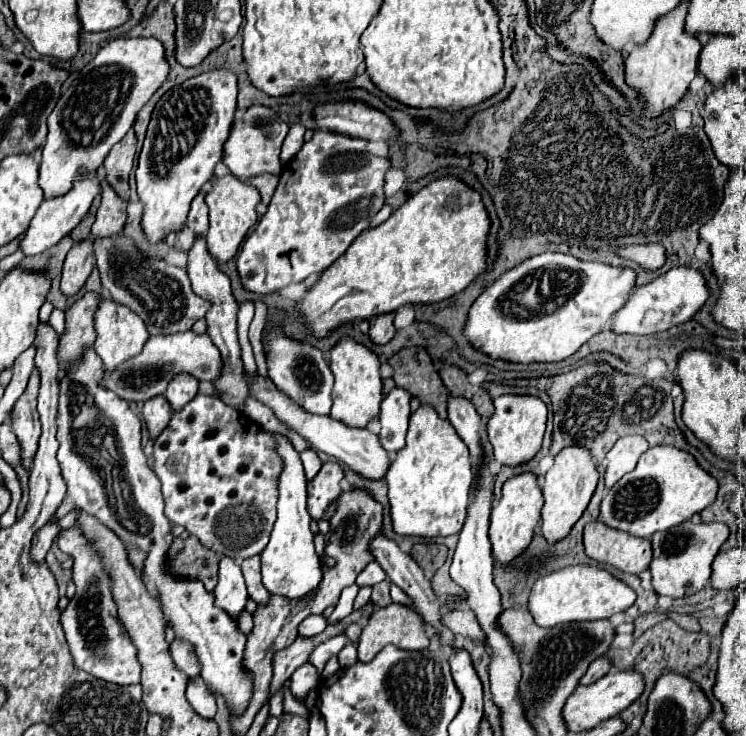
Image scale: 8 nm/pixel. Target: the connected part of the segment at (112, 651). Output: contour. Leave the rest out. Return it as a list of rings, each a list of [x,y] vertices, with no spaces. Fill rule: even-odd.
[[[78,526],[70,530],[62,530],[58,538],[58,546],[62,552],[74,556],[72,572],[74,572],[76,596],[62,612],[62,628],[76,668],[118,686],[140,682],[142,668],[140,662],[136,660],[136,648],[118,620],[116,604],[110,594],[110,578],[104,574],[100,566],[100,558],[94,554],[90,542],[84,538]]]

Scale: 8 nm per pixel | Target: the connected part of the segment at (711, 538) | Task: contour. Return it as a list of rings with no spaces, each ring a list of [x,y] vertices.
[[[692,520],[682,522],[682,526],[674,526],[670,530],[658,532],[652,536],[654,558],[650,562],[652,572],[652,586],[656,594],[664,594],[670,598],[690,596],[704,588],[712,574],[712,562],[718,554],[720,546],[728,540],[728,526],[720,522],[710,524],[694,524]]]

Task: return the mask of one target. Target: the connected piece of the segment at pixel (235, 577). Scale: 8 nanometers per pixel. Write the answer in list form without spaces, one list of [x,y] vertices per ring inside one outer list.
[[[228,556],[220,558],[218,584],[214,588],[214,596],[220,608],[224,608],[232,618],[238,618],[240,610],[244,610],[248,592],[242,576],[242,568]]]

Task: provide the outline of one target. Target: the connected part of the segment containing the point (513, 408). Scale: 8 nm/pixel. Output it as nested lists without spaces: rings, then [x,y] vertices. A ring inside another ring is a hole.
[[[502,394],[494,400],[494,414],[488,420],[488,440],[494,450],[494,458],[506,466],[518,466],[528,462],[542,446],[546,430],[546,404],[538,396],[516,396]]]

